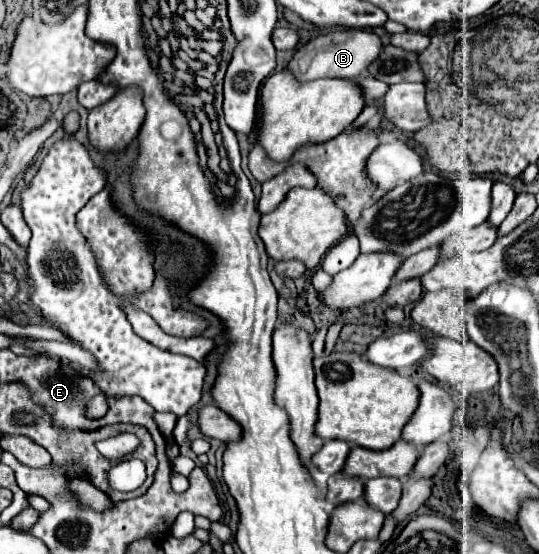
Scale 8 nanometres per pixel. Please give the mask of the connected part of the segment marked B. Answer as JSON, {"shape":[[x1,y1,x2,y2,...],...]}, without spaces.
{"shape":[[364,29,332,31,332,33,326,33,326,35,318,35,310,43,300,47,294,53,294,57,290,59,286,69,298,81,312,81,312,79,322,79,322,77,356,79,380,55,380,49,382,49,382,43,380,43,378,35,374,35,372,31,364,31]]}

